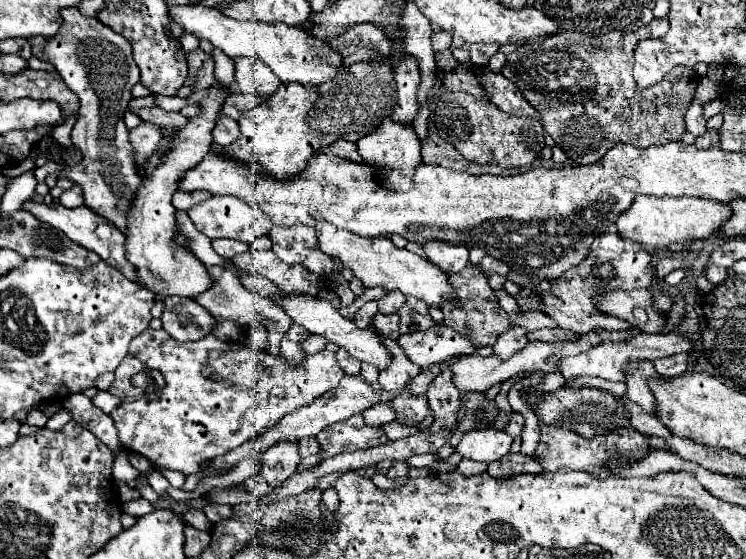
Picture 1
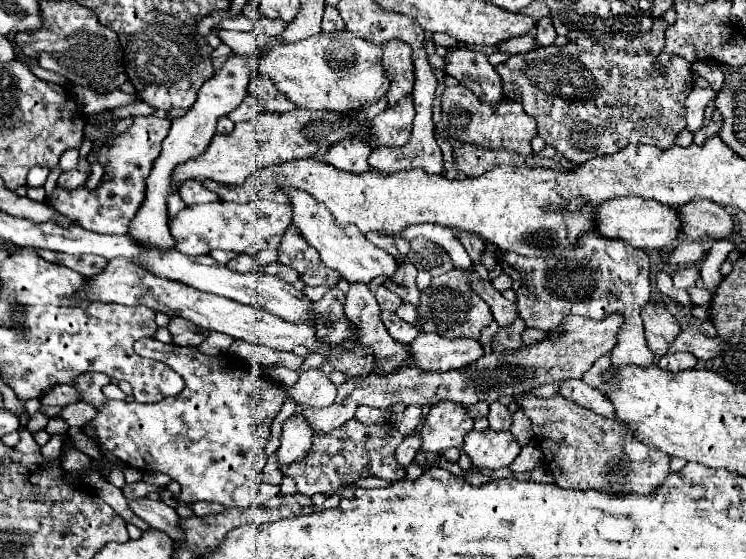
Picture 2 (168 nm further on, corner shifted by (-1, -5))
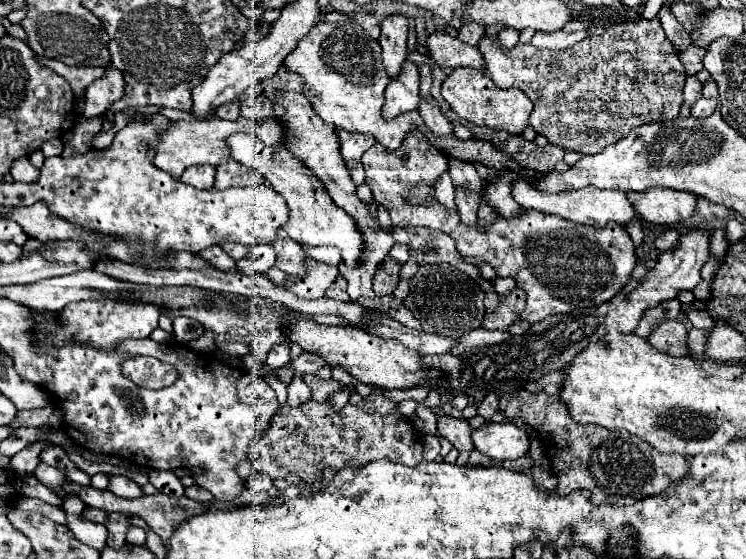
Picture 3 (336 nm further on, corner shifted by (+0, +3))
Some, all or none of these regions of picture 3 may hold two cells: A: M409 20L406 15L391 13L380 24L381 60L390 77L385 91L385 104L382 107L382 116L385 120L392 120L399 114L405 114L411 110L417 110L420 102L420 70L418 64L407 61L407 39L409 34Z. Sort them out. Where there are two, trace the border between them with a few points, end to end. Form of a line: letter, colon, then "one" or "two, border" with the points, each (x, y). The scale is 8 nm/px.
A: two, border (407, 61), (402, 65), (395, 77), (390, 79)

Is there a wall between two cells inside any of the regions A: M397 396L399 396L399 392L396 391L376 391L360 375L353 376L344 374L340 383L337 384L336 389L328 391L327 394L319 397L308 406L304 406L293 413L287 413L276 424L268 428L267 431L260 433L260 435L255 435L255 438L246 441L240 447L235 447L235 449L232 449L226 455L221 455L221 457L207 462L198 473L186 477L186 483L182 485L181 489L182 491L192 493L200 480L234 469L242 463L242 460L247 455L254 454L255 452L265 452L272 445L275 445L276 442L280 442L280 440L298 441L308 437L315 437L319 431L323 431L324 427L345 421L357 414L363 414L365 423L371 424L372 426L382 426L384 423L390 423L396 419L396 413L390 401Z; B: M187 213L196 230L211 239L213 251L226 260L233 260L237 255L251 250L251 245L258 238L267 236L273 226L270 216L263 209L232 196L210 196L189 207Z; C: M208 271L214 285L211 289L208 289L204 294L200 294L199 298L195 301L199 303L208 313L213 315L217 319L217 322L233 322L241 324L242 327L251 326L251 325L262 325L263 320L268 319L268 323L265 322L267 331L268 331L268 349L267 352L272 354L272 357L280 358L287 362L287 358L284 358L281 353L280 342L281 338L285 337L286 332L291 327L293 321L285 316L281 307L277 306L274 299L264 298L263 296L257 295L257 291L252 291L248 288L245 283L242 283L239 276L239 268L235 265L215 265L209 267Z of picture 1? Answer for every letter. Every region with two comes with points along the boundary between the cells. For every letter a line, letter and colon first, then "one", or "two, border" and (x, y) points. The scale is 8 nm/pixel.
A: two, border (389, 402), (376, 402), (366, 408), (363, 413)
B: two, border (211, 240), (219, 237), (232, 238), (246, 242), (250, 246)
C: one

